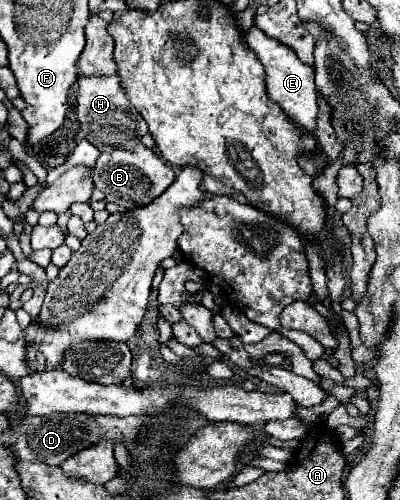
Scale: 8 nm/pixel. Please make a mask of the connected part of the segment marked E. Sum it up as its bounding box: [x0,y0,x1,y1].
[243,27,319,137]

